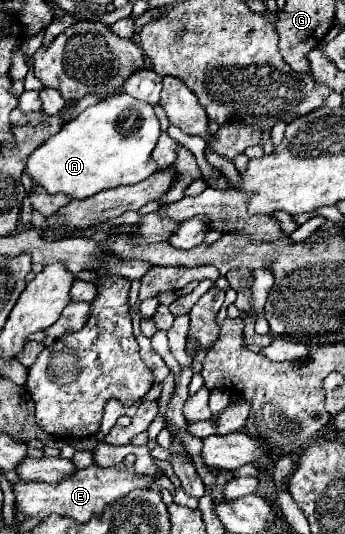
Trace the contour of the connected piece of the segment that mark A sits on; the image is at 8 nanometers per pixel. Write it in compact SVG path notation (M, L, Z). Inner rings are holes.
M116 94L94 106L88 106L78 118L66 122L58 134L50 136L44 144L40 144L26 158L24 172L32 178L34 184L40 184L48 194L66 194L70 198L84 200L94 196L96 192L118 186L130 186L154 174L156 166L150 162L150 154L156 146L158 136L160 136L160 122L154 114L154 108L148 102L136 100L128 94Z

